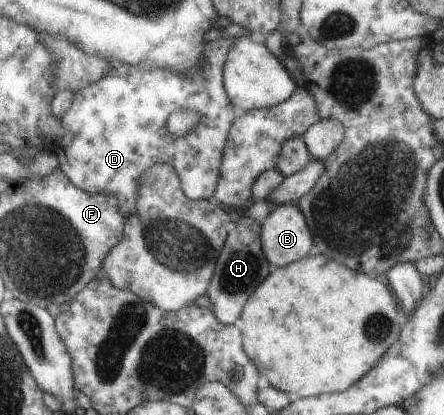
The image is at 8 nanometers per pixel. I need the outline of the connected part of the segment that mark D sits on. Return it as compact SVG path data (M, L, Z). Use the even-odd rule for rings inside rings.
M220 38L207 41L199 60L187 68L185 72L173 72L167 68L151 68L143 70L139 66L127 66L118 64L113 70L99 80L83 86L73 96L71 106L60 116L63 126L63 136L57 145L53 145L51 151L58 157L59 170L64 177L79 188L95 194L105 192L113 194L117 198L119 212L126 217L133 212L135 202L135 182L137 178L153 165L167 164L177 173L180 189L184 195L191 200L210 199L213 189L219 180L218 166L227 140L227 133L231 119L233 118L233 107L221 84L221 69L225 52L229 48L231 38ZM177 108L197 109L201 114L199 124L189 130L187 134L179 138L171 138L165 130L165 118L177 110Z

